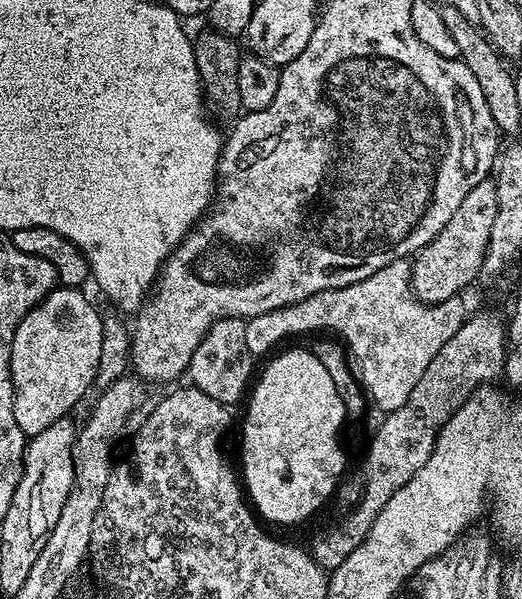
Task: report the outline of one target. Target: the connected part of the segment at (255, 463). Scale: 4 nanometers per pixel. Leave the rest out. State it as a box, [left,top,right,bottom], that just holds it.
[242,349,346,523]

